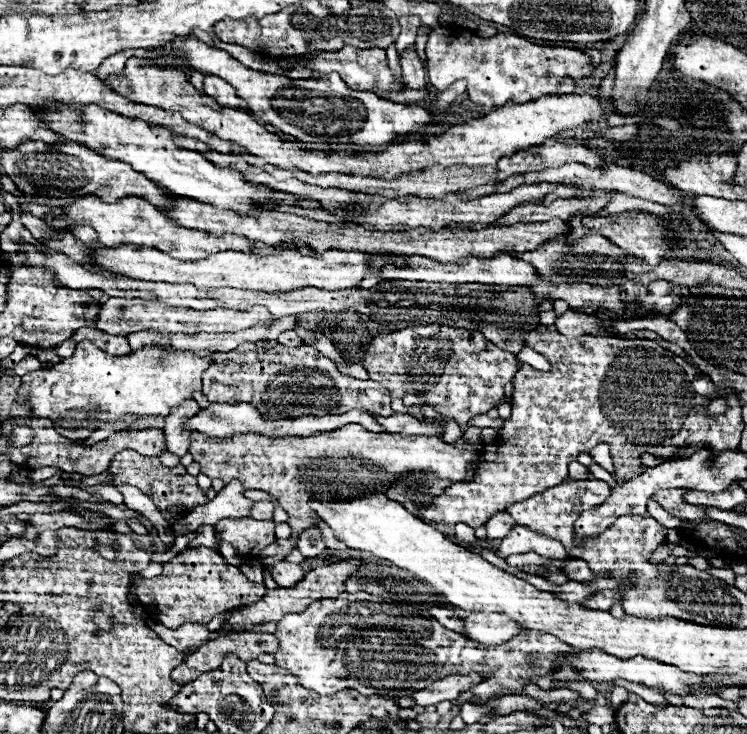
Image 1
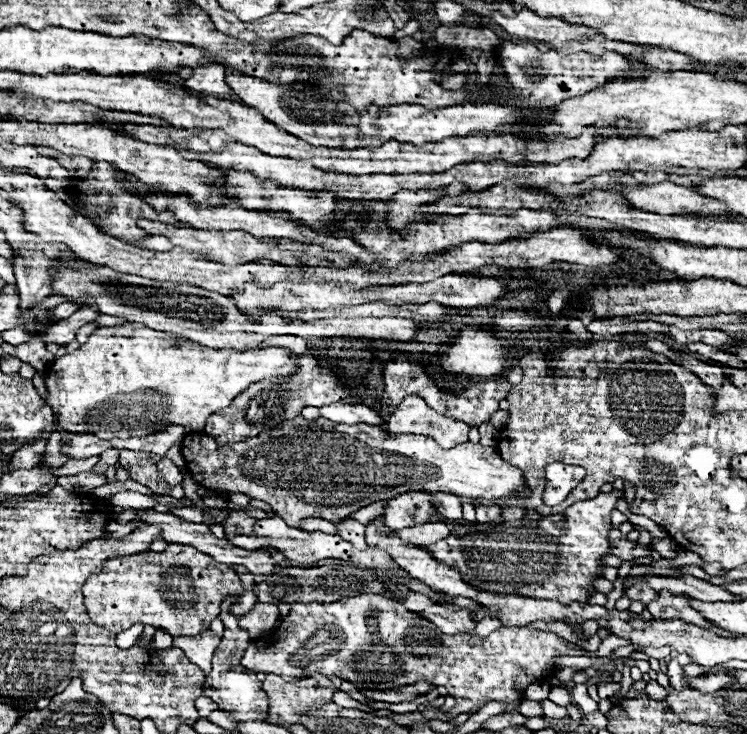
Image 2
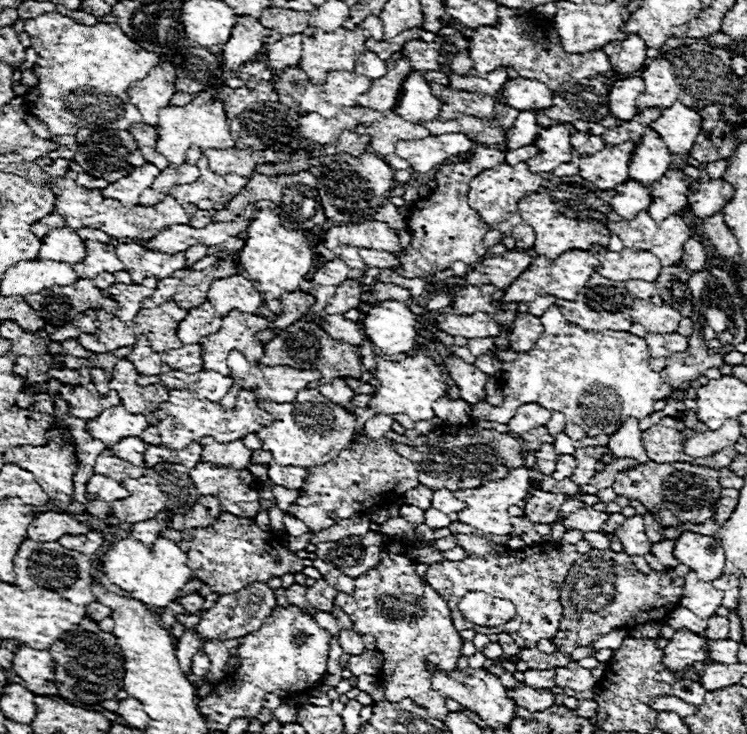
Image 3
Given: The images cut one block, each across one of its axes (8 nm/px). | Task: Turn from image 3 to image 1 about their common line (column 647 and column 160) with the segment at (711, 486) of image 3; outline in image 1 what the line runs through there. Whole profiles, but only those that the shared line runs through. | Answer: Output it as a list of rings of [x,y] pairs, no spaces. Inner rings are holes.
[[[122,450],[122,452],[116,454],[114,460],[110,462],[108,472],[114,474],[114,480],[110,482],[112,486],[118,486],[118,484],[136,486],[136,488],[140,488],[146,496],[150,496],[158,508],[168,508],[168,506],[178,504],[178,506],[184,508],[184,512],[190,512],[194,506],[206,502],[206,496],[204,496],[204,492],[198,488],[196,478],[190,476],[184,466],[178,464],[178,466],[174,466],[174,468],[166,468],[166,466],[162,466],[160,460],[154,458],[154,456],[142,456],[142,454],[134,452],[134,450]]]

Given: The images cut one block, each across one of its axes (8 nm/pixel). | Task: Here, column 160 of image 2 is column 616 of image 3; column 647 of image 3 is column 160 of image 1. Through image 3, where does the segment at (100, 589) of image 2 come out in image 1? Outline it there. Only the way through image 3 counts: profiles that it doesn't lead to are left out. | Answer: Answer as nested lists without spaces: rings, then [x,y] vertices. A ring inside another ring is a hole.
[[[198,546],[188,548],[174,556],[170,562],[164,564],[164,572],[154,578],[142,578],[140,574],[130,574],[136,578],[134,582],[134,596],[144,606],[146,614],[166,626],[178,628],[186,622],[208,624],[216,614],[228,612],[232,608],[240,608],[244,604],[252,604],[266,594],[264,584],[250,582],[236,566],[228,564],[216,550]]]

